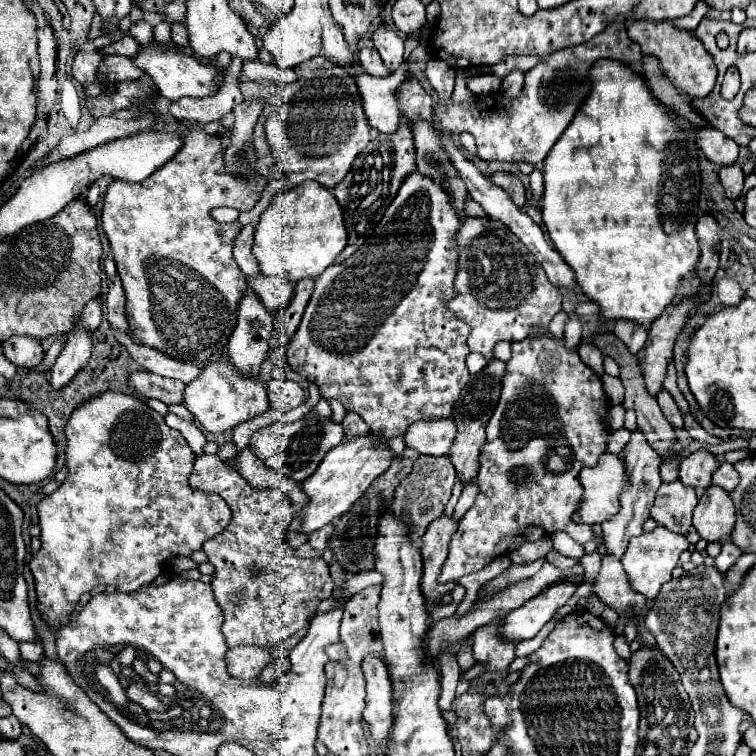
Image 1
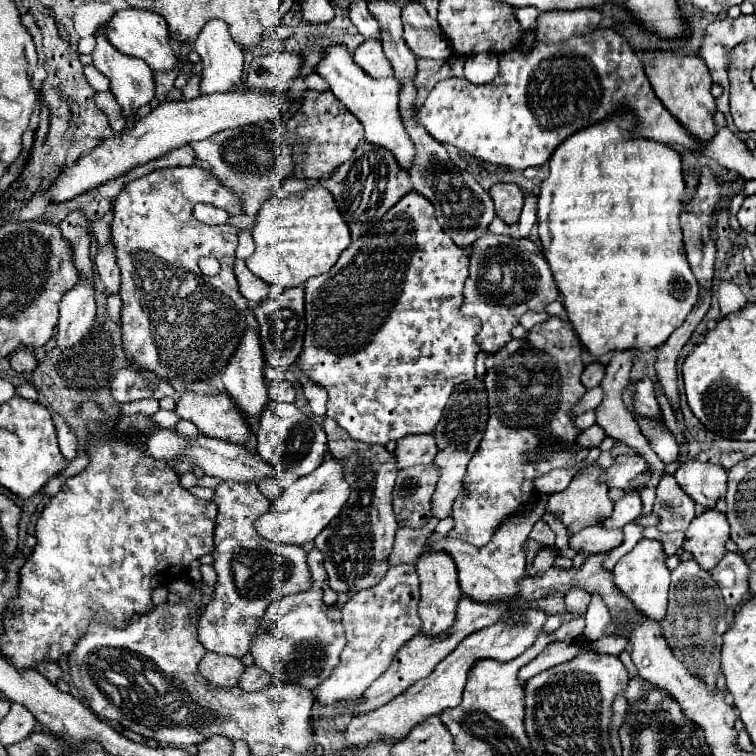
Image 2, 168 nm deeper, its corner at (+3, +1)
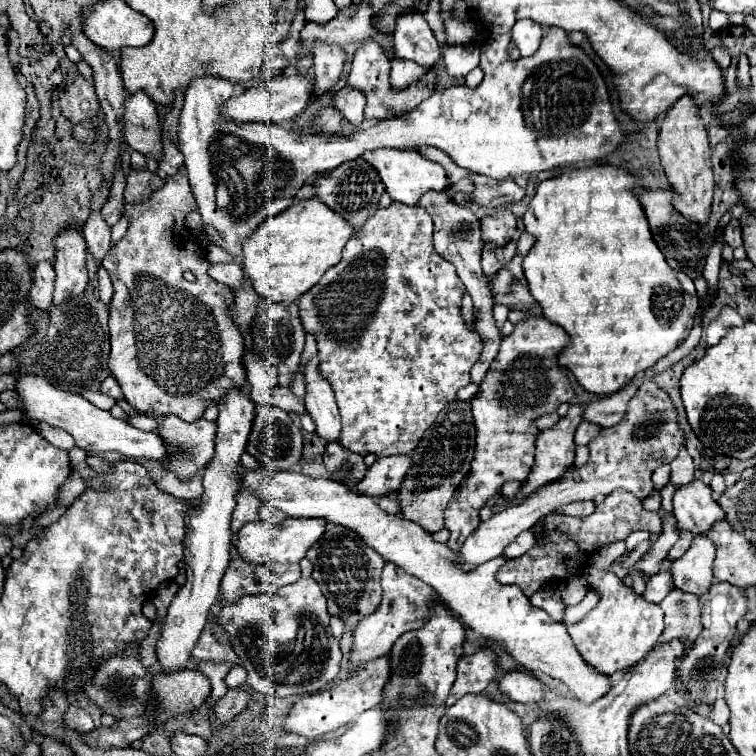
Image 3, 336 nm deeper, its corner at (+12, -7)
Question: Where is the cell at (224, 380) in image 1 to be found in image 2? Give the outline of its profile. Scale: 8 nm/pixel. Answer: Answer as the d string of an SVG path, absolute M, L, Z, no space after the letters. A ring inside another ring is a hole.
M185 392L177 402L175 412L179 418L193 422L197 430L209 438L227 440L241 446L251 444L251 430L247 428L235 402L225 392L217 396Z

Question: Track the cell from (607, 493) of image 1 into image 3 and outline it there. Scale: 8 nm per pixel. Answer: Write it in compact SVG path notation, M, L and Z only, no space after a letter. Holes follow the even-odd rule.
M572 502L572 504L566 504L564 508L558 508L556 512L560 514L566 514L566 516L590 516L594 512L594 502Z

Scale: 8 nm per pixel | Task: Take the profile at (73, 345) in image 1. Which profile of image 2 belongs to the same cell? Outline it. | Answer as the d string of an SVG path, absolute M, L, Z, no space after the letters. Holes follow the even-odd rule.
M85 278L65 292L59 302L59 334L57 346L73 346L83 340L95 320L95 290Z

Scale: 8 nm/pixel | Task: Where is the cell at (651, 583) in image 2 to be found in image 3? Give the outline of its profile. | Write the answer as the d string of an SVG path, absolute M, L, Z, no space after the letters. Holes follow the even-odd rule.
M586 568L584 578L600 594L600 602L576 626L568 628L582 658L602 674L614 674L620 668L638 664L654 648L664 630L664 612L660 604L648 602L642 594L636 594L632 586L626 586L624 580L610 570Z

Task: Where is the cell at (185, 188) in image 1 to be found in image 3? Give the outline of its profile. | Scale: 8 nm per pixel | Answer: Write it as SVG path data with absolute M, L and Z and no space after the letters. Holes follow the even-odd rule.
M178 172L174 178L168 178L164 180L164 186L160 190L154 190L150 194L148 200L140 202L140 204L124 204L124 216L130 220L128 224L128 230L126 230L126 236L120 238L116 244L112 244L112 248L108 250L108 256L102 260L102 266L108 270L110 274L110 280L114 284L114 298L110 302L110 320L108 320L108 326L110 326L110 372L112 376L118 380L122 392L124 392L124 398L128 400L130 406L134 406L138 412L142 414L148 414L148 416L168 416L168 414L176 414L180 416L182 420L186 422L192 422L196 418L202 418L202 412L206 410L206 404L208 402L218 402L226 392L228 388L232 386L242 386L246 382L246 370L244 370L244 364L242 364L242 356L244 356L244 338L242 338L242 332L240 328L236 326L236 322L230 318L230 308L234 304L234 294L230 288L224 288L224 284L212 280L208 276L208 266L210 262L206 260L206 254L204 254L204 248L200 244L200 240L184 226L184 220L190 212L196 212L198 206L196 206L196 198L192 194L192 186L186 178L184 172ZM190 270L196 274L196 282L188 282L184 278L184 272Z

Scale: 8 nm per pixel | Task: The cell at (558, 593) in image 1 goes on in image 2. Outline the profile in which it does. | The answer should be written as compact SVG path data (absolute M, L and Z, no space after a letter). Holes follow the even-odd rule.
M537 606L529 608L527 612L527 622L525 624L503 624L503 620L499 620L493 626L487 626L483 630L477 630L473 634L469 634L443 662L437 664L437 668L423 680L415 682L411 688L407 688L401 696L393 698L389 704L355 716L349 726L345 728L345 744L343 748L347 750L355 750L357 754L365 752L365 744L369 744L369 740L373 740L373 736L391 736L391 740L399 742L403 740L417 724L425 722L429 716L441 714L445 708L455 708L457 704L461 704L461 696L463 696L463 688L465 688L465 680L469 674L469 668L473 668L473 664L477 660L499 660L499 662L509 662L517 656L521 656L527 648L533 646L537 634L541 632L541 626L545 624L547 614L543 610L539 610Z

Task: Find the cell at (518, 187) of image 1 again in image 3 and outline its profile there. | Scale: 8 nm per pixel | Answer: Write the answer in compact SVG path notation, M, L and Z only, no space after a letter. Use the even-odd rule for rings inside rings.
M500 210L498 214L482 218L484 242L504 246L514 238L514 232L516 232L516 216L510 210Z

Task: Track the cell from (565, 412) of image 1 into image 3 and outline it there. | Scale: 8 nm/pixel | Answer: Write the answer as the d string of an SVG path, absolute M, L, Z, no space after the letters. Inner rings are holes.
M542 314L530 316L526 322L520 322L514 326L514 332L510 336L504 336L500 342L498 356L494 358L490 370L486 372L480 392L470 400L472 414L476 422L476 450L474 460L470 466L470 472L464 476L460 486L454 490L452 500L448 502L444 510L444 522L450 530L448 546L452 550L460 550L472 532L476 532L480 524L480 510L500 494L504 482L510 480L526 480L530 474L530 468L534 464L534 442L540 434L536 428L536 418L554 412L562 402L574 402L574 390L570 386L570 380L566 376L566 370L558 364L560 352L570 344L570 336L566 330L558 324L552 324Z

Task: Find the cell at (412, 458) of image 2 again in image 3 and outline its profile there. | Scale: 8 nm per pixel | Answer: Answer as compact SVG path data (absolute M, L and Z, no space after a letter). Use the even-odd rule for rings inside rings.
M394 454L394 456L380 456L366 472L364 480L358 484L358 492L362 494L376 494L384 496L394 492L402 486L408 470L412 468L410 454Z

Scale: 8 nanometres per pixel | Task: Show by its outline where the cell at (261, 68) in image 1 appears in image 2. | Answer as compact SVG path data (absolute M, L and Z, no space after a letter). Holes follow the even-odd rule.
M309 74L303 82L307 84L307 88L309 88L309 90L317 90L317 92L331 90L331 88L329 88L329 84L325 84L325 80L321 80L317 74Z

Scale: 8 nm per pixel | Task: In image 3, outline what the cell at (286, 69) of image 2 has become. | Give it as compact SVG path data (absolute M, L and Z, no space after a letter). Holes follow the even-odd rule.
M352 4L348 12L338 12L338 16L332 18L328 24L308 22L300 32L300 52L296 54L296 60L312 54L318 44L346 46L352 42L364 42L374 36L372 10L368 8L368 4Z

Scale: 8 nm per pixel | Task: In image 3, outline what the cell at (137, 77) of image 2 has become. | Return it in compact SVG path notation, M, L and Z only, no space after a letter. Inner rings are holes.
M144 92L128 94L124 100L124 114L120 120L122 136L132 150L152 154L156 160L162 156L162 130L152 98Z

